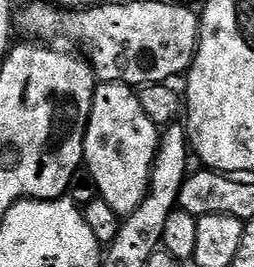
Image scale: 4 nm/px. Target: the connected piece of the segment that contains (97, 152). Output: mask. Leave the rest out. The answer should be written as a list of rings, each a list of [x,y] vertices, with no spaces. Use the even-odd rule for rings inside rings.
[[[122,82],[98,85],[93,94],[93,107],[85,125],[84,169],[95,176],[99,197],[107,200],[111,208],[124,216],[135,212],[149,191],[153,161],[157,155],[159,127],[143,112],[138,91]]]

